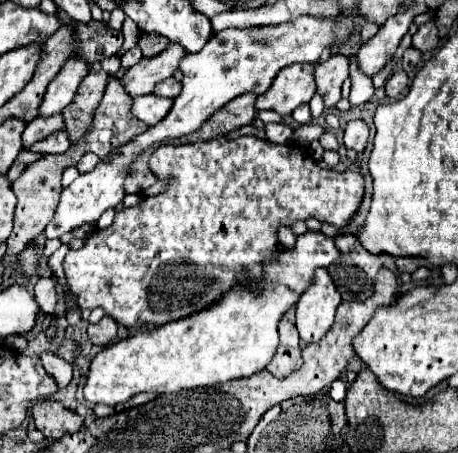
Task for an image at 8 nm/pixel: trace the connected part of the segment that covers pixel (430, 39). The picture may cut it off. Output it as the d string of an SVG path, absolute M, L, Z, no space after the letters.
M430 20L424 26L420 26L418 32L412 36L412 48L426 54L436 46L438 46L438 28L436 28L436 22Z

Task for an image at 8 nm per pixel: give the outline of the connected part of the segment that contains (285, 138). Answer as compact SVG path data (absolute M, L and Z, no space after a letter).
M266 124L266 136L274 144L290 144L294 140L294 130L286 124Z

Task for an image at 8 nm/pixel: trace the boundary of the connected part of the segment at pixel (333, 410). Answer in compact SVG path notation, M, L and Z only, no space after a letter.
M328 402L328 410L330 410L330 426L332 432L340 432L346 426L346 414L344 414L344 404L342 402Z

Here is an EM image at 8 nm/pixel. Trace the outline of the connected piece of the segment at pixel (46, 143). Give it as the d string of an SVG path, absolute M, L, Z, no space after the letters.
M66 130L54 132L46 140L32 144L32 152L38 152L38 154L64 154L68 148L70 148L70 140Z

